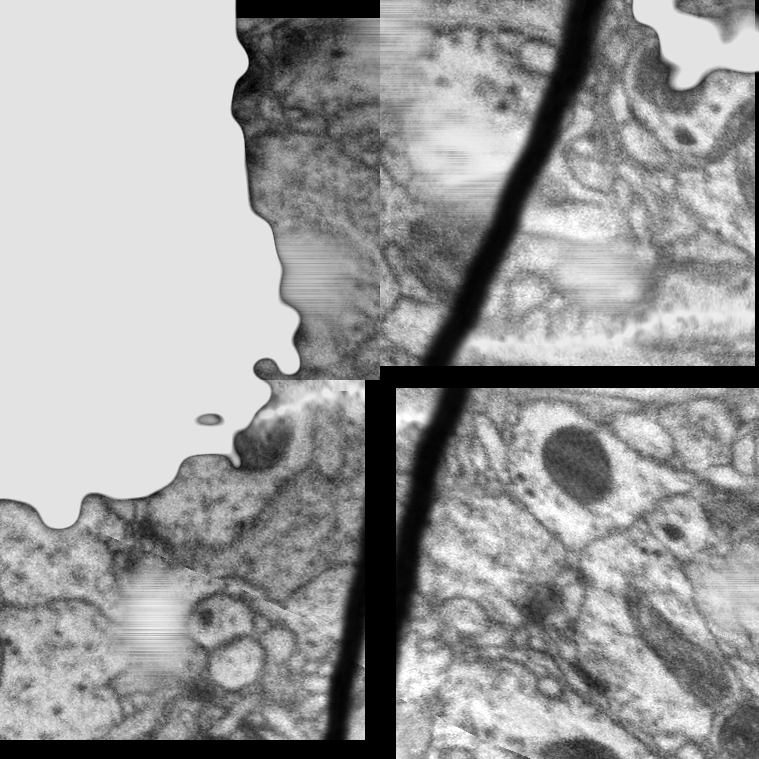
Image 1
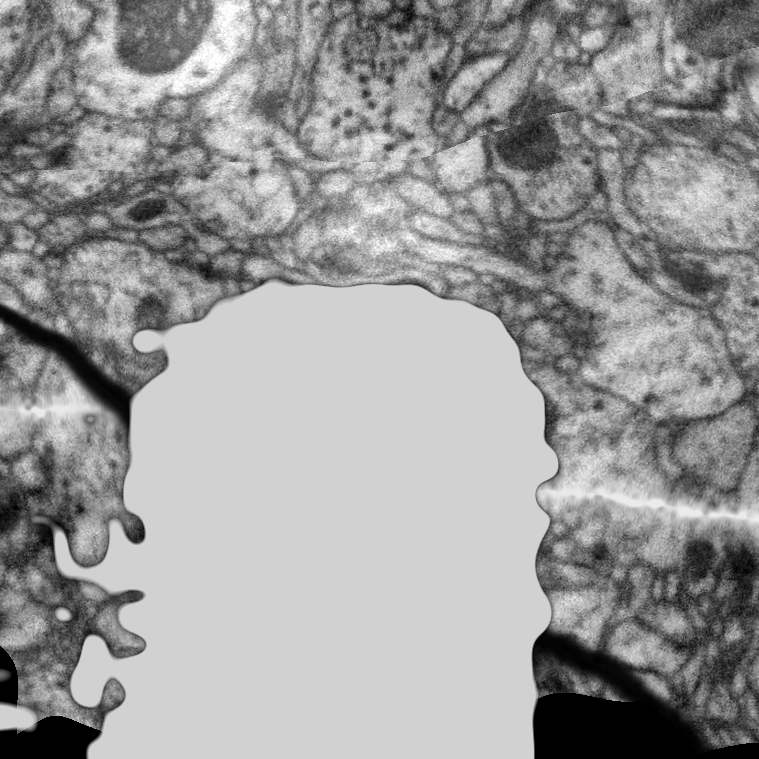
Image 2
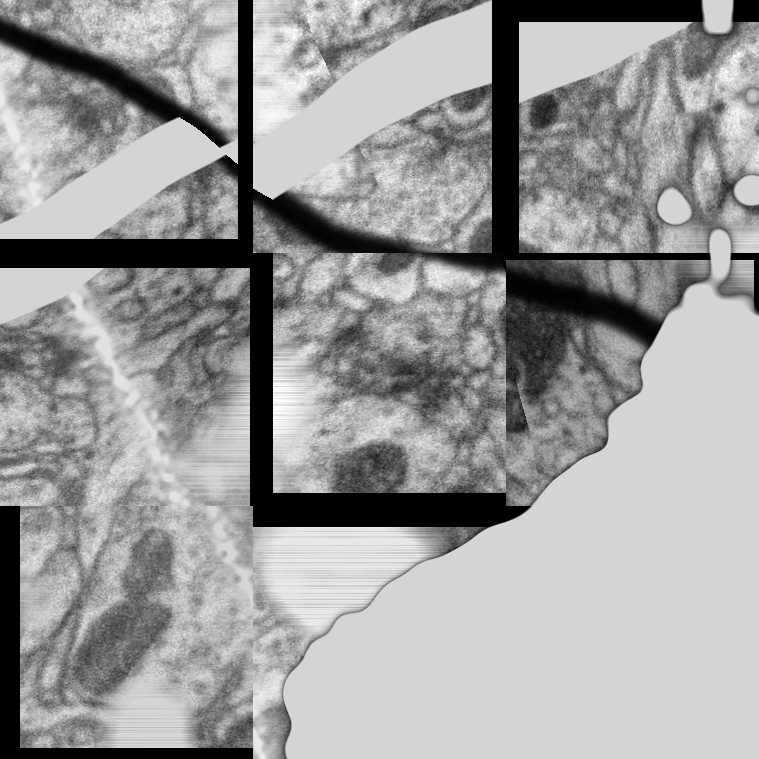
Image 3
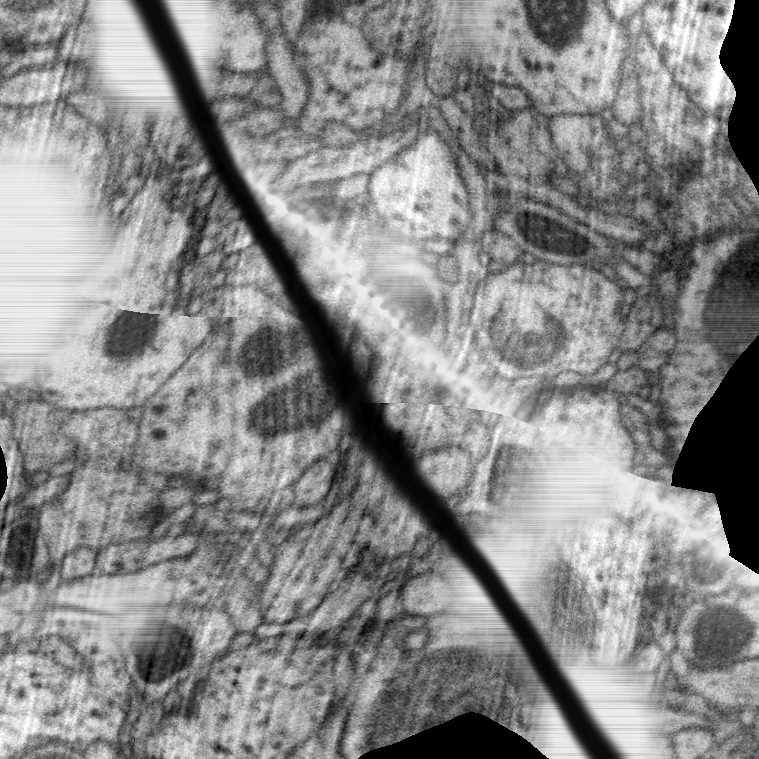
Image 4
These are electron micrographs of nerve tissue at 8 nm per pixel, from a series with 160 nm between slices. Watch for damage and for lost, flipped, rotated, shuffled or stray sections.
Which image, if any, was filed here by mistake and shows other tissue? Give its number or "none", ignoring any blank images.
none

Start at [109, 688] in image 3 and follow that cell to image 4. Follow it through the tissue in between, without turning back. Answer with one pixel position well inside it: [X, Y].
[107, 508]

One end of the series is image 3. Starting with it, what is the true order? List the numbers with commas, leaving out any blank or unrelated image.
3, 1, 4, 2

